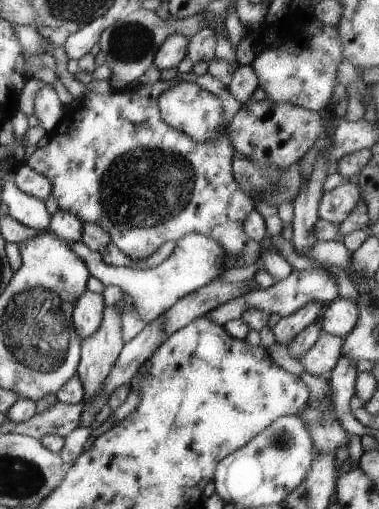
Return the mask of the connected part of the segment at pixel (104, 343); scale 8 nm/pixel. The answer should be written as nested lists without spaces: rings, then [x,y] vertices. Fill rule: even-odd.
[[[105,306],[99,327],[80,341],[80,358],[75,374],[84,391],[81,405],[102,388],[103,380],[124,344],[119,316],[120,311],[115,306]]]

